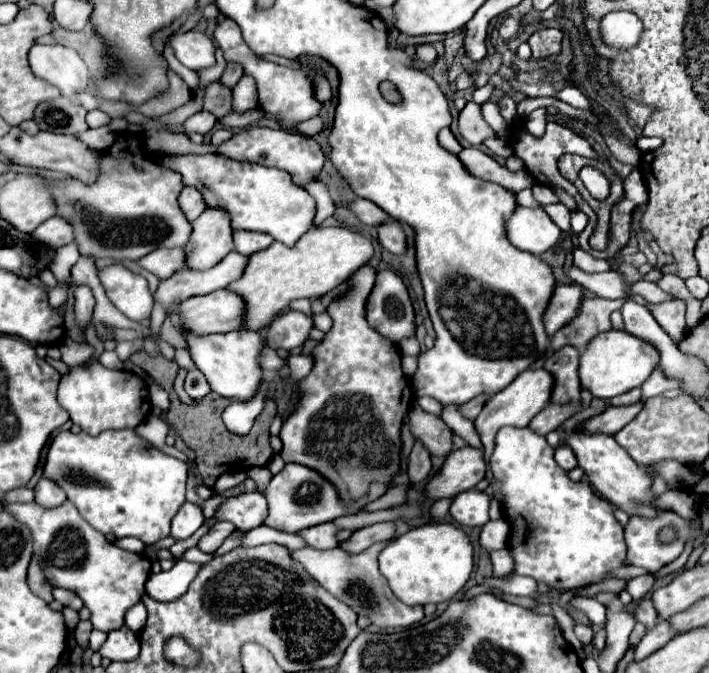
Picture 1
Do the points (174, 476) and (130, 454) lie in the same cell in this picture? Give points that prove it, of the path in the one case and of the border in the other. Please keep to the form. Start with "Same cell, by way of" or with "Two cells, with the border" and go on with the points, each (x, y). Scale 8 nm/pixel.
Same cell, by way of (152, 464)

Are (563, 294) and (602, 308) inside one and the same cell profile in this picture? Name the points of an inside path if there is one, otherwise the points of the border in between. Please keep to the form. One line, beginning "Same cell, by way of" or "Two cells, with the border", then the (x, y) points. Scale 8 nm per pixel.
Two cells, with the border (551, 338), (562, 327), (565, 327), (565, 324), (571, 323), (576, 319), (577, 314), (581, 312), (581, 304), (584, 302), (585, 296), (588, 295)

